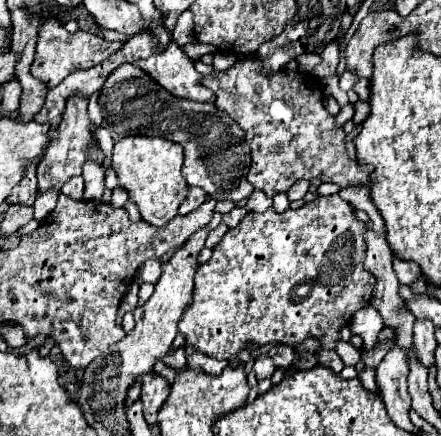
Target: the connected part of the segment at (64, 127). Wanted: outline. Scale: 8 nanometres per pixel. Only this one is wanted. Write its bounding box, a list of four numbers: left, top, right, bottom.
[37,98,91,192]

